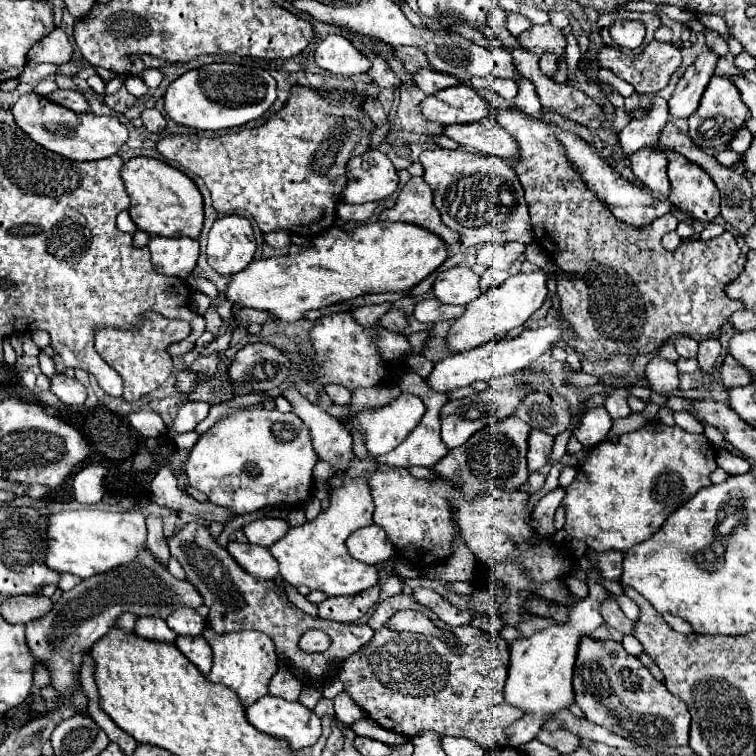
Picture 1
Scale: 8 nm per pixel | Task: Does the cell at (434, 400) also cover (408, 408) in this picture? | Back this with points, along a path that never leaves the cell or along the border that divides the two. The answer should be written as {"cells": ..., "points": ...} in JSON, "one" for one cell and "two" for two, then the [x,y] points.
{"cells":"two","points":[[398,447],[405,441],[407,435],[421,422],[426,412],[425,402],[422,401],[421,397],[411,393],[402,393]]}

